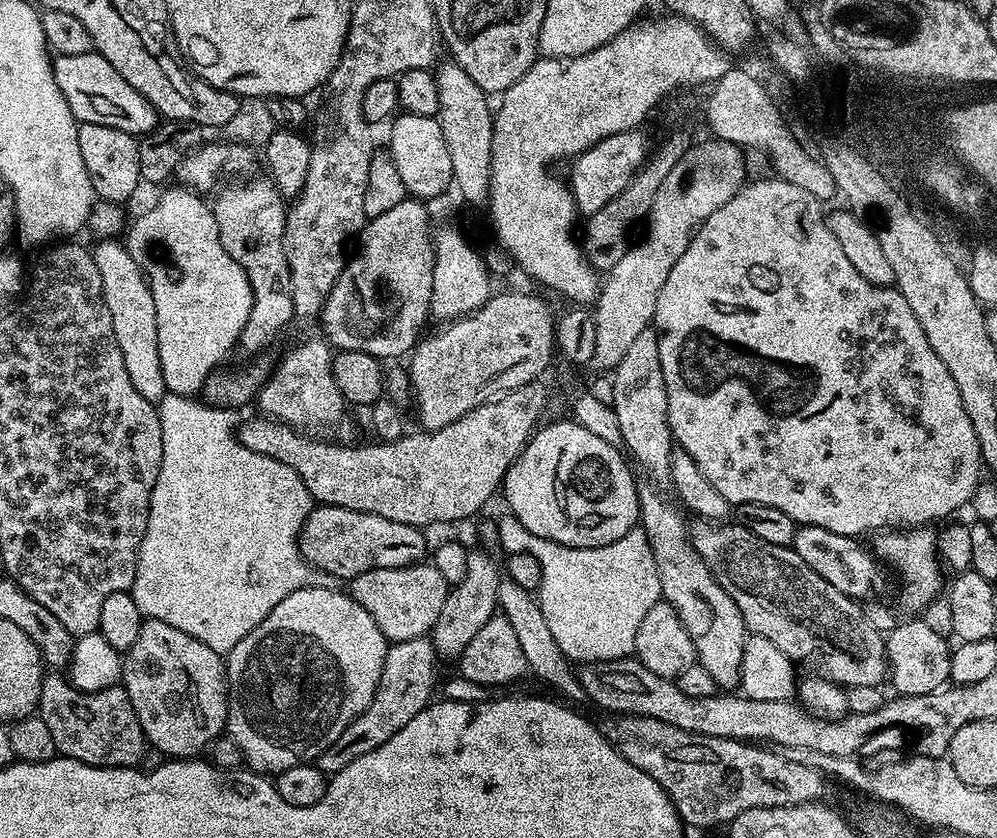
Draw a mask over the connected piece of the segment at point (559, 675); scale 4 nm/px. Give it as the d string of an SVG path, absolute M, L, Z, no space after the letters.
M507 576L501 577L498 584L498 598L496 599L497 607L507 618L514 632L521 643L522 652L526 655L529 671L536 674L540 679L562 692L566 697L576 701L584 702L587 699L585 690L580 685L580 679L575 671L570 671L571 665L557 646L546 620L541 612L540 605L533 593L526 591L518 582Z

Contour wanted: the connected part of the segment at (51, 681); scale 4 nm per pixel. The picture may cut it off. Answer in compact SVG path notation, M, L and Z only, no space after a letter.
M48 674L42 682L38 715L50 729L57 753L91 768L131 768L139 765L144 756L144 731L123 687L79 692L63 675Z

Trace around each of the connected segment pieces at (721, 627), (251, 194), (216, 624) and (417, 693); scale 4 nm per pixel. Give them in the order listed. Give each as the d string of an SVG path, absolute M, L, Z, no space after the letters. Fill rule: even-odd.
M649 326L634 338L634 343L626 354L622 354L622 362L614 369L612 381L614 382L614 402L612 408L618 414L618 426L622 430L624 439L623 447L628 448L627 455L634 461L635 467L640 467L639 475L649 480L652 484L641 483L638 491L640 493L640 518L639 523L648 535L648 541L652 546L652 553L658 570L660 579L660 595L678 614L682 626L694 642L696 660L702 665L706 674L716 683L717 689L736 690L740 686L740 675L742 674L742 650L746 639L746 629L744 619L730 594L714 578L714 574L702 562L698 550L692 545L689 525L684 524L685 513L681 511L675 503L668 501L668 496L660 492L656 484L667 485L670 480L672 470L672 449L674 447L674 437L672 427L668 421L668 395L666 394L666 378L662 374L662 358L658 352L660 338L656 334L655 327Z
M252 179L229 183L232 184L229 188L221 187L210 207L218 222L222 246L226 254L230 254L230 258L242 266L252 291L250 318L246 318L246 326L240 331L239 347L244 347L248 352L260 352L287 326L288 319L293 319L294 313L290 266L286 262L284 249L286 200L271 179Z
M165 394L158 402L160 425L162 426L162 466L158 470L158 478L154 482L154 490L150 494L150 514L146 522L146 534L140 543L140 560L136 564L136 577L131 586L131 594L134 598L134 606L138 606L140 615L158 622L166 622L174 626L174 630L182 630L182 634L190 634L190 638L198 638L210 650L227 654L254 630L286 598L286 594L294 594L294 590L303 588L326 588L329 587L330 577L312 567L300 554L300 527L306 522L306 518L312 513L314 501L310 490L282 462L274 458L266 458L266 454L254 454L254 450L248 450L242 446L237 436L238 419L237 413L227 408L209 406L207 403L192 404L196 402L178 402L177 397Z
M428 636L395 641L386 654L382 678L378 682L370 706L362 715L352 720L346 730L342 730L338 742L334 742L318 757L320 769L326 774L340 772L347 764L354 762L354 758L394 738L394 734L398 734L398 730L402 730L402 726L406 726L410 718L414 718L422 709L428 707L433 699L432 687L436 684L436 660L438 661L438 653Z

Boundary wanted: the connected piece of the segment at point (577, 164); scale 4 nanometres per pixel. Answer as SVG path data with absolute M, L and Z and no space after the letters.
M633 130L619 132L610 138L602 138L590 150L571 161L572 180L570 187L572 196L576 200L576 210L580 214L591 214L601 210L608 202L615 198L632 180L649 155L650 147L644 141L643 131Z

